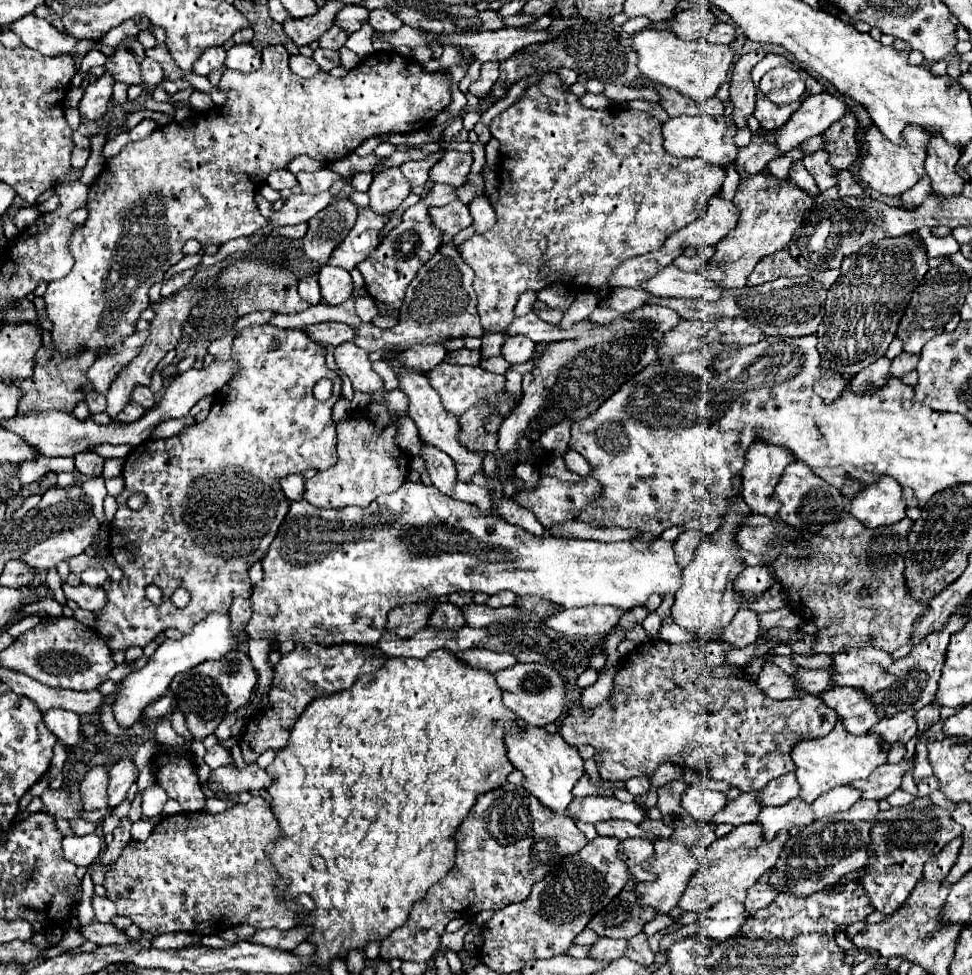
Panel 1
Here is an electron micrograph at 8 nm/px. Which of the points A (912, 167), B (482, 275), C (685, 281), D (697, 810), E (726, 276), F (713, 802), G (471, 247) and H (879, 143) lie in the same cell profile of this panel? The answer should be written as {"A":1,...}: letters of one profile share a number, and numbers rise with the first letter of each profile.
{"A":1,"B":2,"C":3,"D":4,"E":5,"F":4,"G":2,"H":1}

